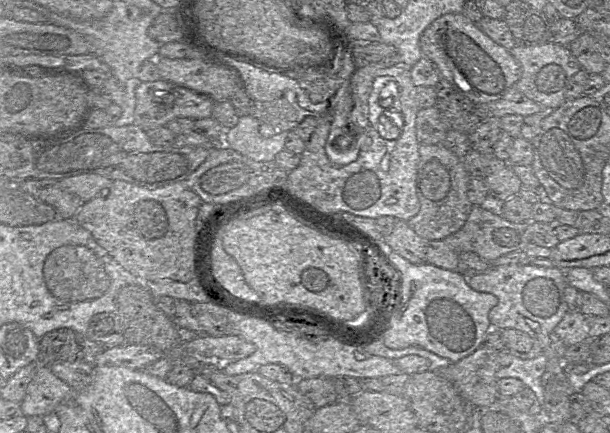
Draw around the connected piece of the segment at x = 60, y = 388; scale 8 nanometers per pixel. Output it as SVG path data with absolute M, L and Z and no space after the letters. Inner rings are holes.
M40 365L27 386L21 404L23 416L45 416L54 413L63 403L71 401L75 391L56 377L48 365Z

